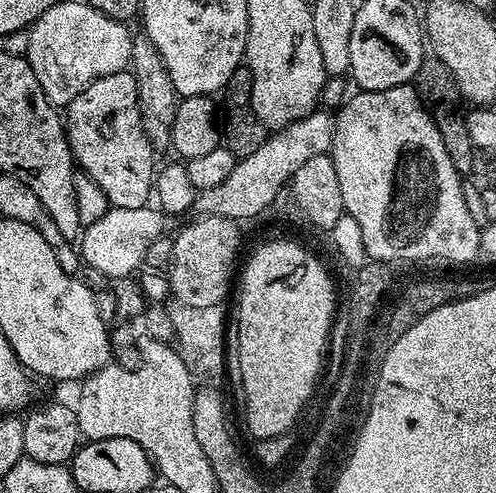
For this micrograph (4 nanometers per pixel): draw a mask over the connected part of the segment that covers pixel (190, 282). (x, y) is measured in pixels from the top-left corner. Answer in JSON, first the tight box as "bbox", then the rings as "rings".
{"bbox":[167,216,241,308],"rings":[[[201,216],[189,224],[178,236],[172,237],[173,257],[167,269],[169,290],[178,305],[186,304],[206,308],[216,304],[224,305],[229,283],[234,283],[237,251],[241,248],[241,232],[238,221],[222,216]]]}

